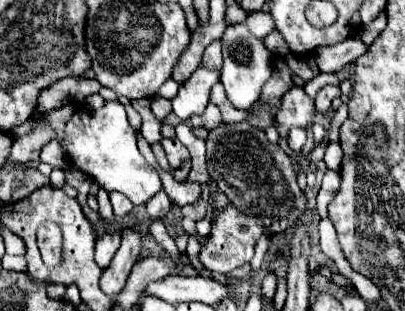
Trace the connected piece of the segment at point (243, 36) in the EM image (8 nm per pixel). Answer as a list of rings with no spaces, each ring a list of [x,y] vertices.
[[[234,23],[234,25],[228,25],[224,35],[222,35],[222,57],[224,57],[224,65],[220,69],[220,81],[222,81],[222,85],[226,89],[228,99],[238,109],[252,107],[260,97],[262,85],[272,75],[270,51],[264,47],[262,39],[254,37],[248,31],[248,27],[244,23]]]

